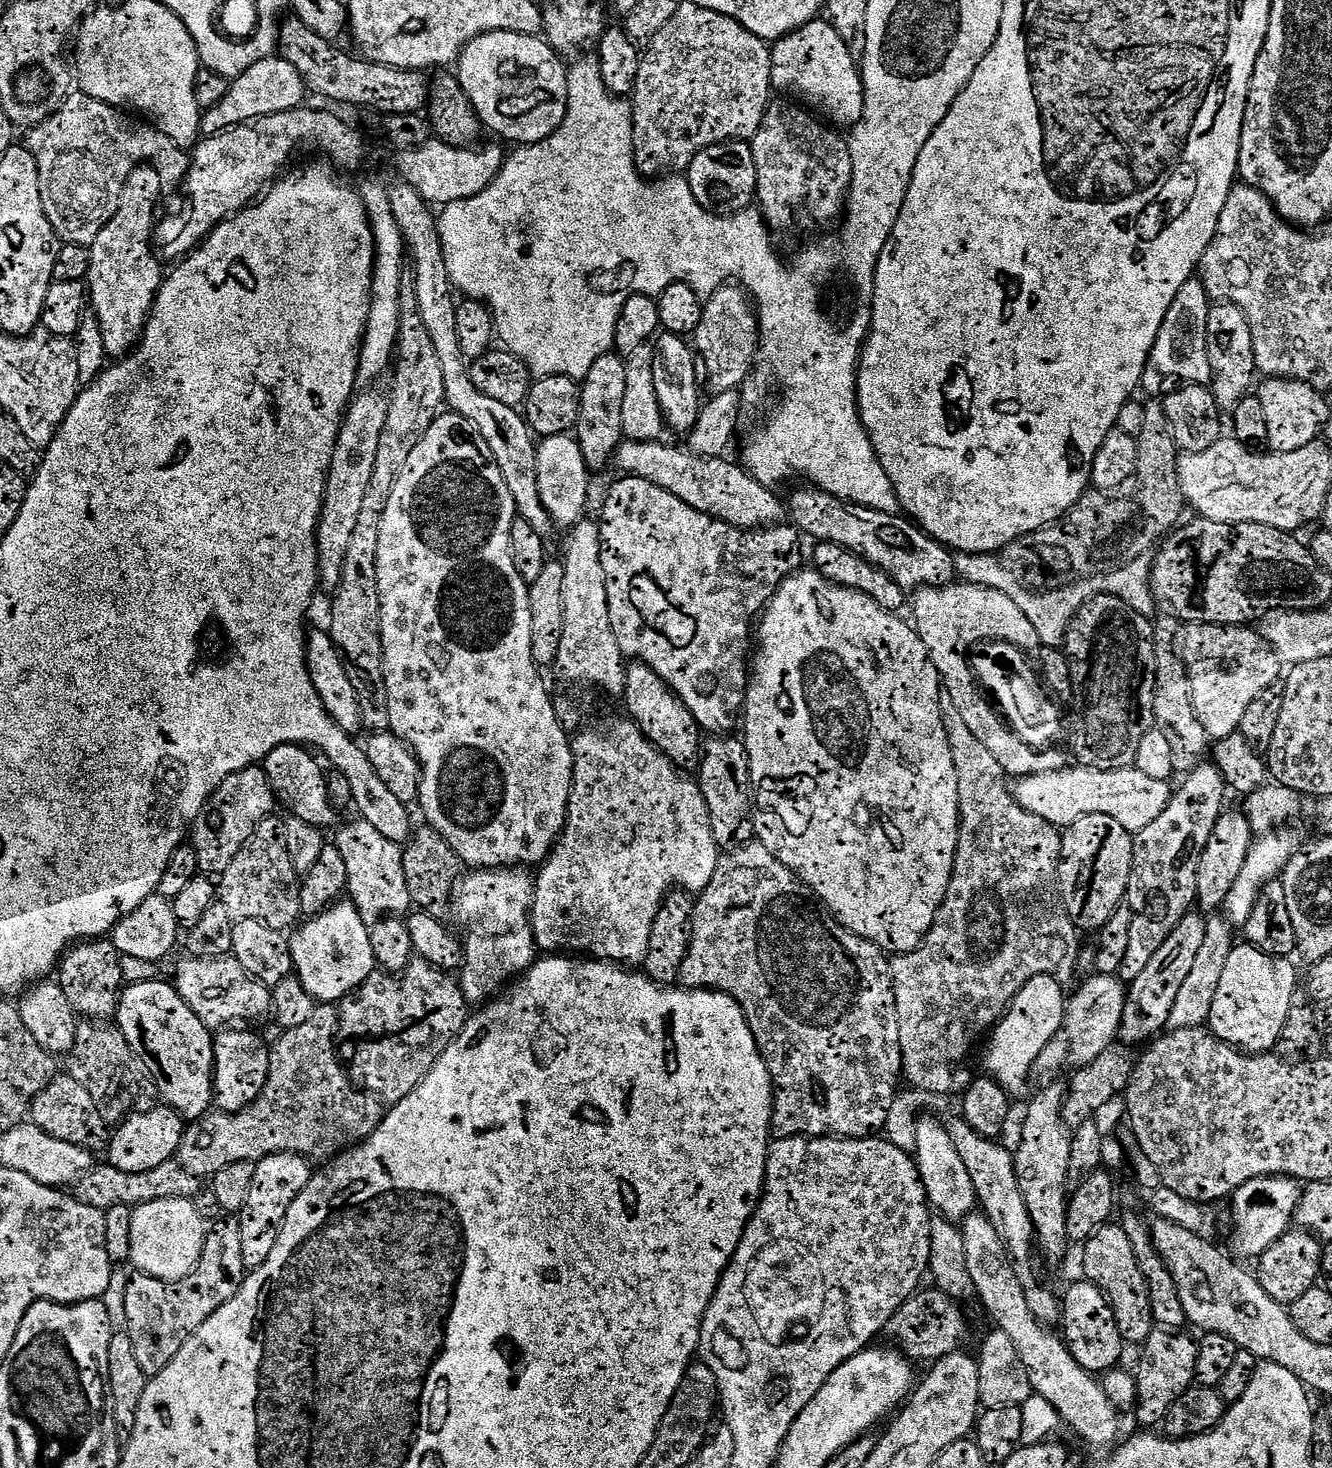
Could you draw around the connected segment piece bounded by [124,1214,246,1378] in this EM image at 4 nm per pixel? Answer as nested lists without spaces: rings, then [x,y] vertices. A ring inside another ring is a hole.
[[[228,1214],[207,1229],[204,1249],[200,1260],[190,1274],[181,1280],[163,1280],[143,1274],[133,1275],[133,1280],[124,1288],[124,1320],[130,1342],[134,1342],[134,1355],[149,1378],[157,1376],[170,1362],[174,1354],[186,1346],[186,1342],[238,1290],[244,1285],[246,1269],[242,1262],[242,1234],[240,1221]]]

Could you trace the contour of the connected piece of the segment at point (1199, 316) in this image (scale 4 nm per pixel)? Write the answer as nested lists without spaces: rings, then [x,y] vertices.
[[[1190,279],[1184,283],[1182,290],[1178,290],[1174,302],[1170,302],[1170,310],[1166,310],[1162,330],[1158,330],[1158,338],[1154,342],[1144,371],[1142,388],[1143,391],[1149,392],[1149,397],[1156,398],[1161,395],[1160,376],[1185,384],[1208,386],[1213,383],[1211,380],[1214,380],[1214,373],[1210,358],[1206,354],[1206,318],[1209,307],[1210,297],[1203,279]]]

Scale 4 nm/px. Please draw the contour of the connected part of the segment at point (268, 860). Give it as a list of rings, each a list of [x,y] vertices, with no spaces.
[[[279,815],[267,816],[254,830],[254,834],[238,850],[238,858],[230,862],[230,866],[219,877],[218,900],[226,906],[230,918],[234,921],[249,920],[250,922],[262,922],[262,926],[270,926],[270,930],[278,930],[287,933],[297,927],[300,915],[300,885],[301,873],[294,870],[294,862],[290,862],[290,850],[286,846],[286,826]]]

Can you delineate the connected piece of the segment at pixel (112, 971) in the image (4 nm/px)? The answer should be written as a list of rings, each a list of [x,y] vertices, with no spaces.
[[[108,938],[85,940],[64,953],[58,965],[58,983],[77,1014],[97,1022],[115,1017],[120,1005],[120,994],[126,987],[122,974],[122,960],[120,951]]]

